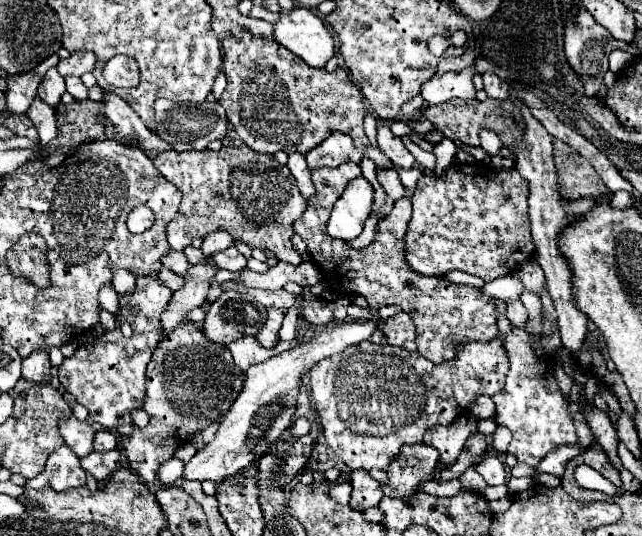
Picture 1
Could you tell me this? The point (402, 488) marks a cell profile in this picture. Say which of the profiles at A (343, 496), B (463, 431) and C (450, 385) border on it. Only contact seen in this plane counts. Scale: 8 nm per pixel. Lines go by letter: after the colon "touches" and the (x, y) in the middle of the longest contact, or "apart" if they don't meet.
A: apart
B: touches (438, 452)
C: touches (399, 450)

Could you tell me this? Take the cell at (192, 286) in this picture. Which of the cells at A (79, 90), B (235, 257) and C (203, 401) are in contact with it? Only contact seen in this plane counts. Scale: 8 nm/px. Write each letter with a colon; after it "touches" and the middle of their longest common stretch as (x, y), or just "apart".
A: apart
B: touches (214, 262)
C: touches (176, 326)

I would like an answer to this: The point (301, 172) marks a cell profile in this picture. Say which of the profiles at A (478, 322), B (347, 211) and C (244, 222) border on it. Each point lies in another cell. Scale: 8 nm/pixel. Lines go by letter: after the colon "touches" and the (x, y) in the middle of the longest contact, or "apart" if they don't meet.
A: touches (313, 185)
B: apart
C: touches (296, 182)

